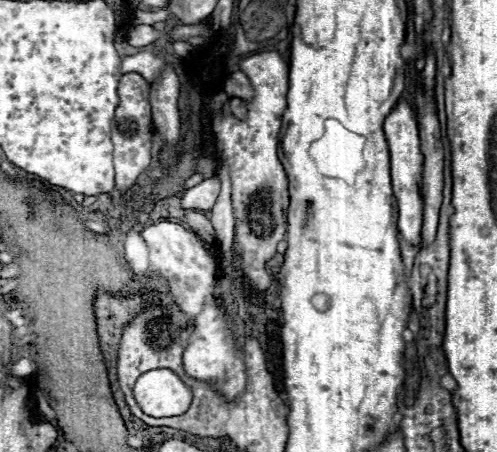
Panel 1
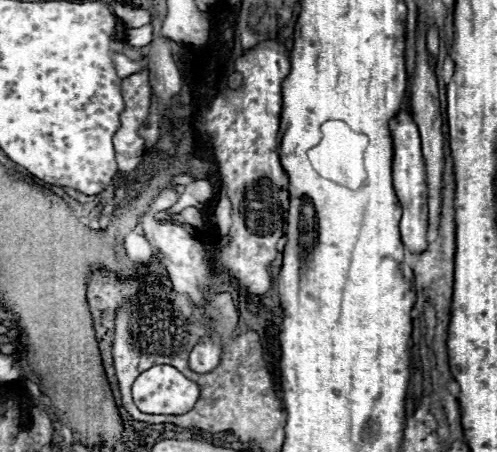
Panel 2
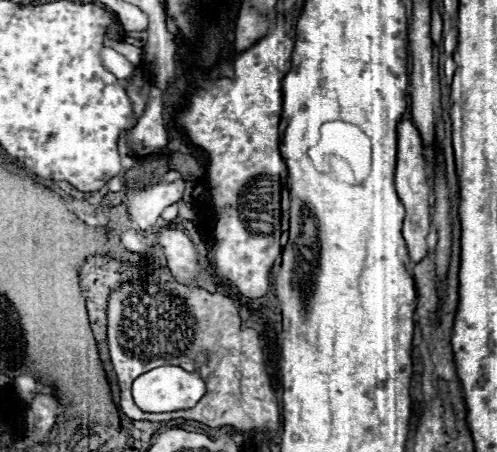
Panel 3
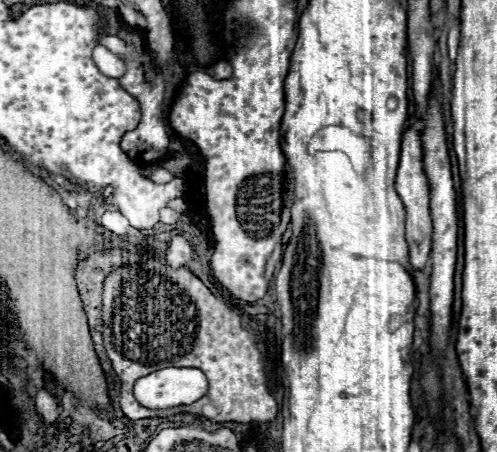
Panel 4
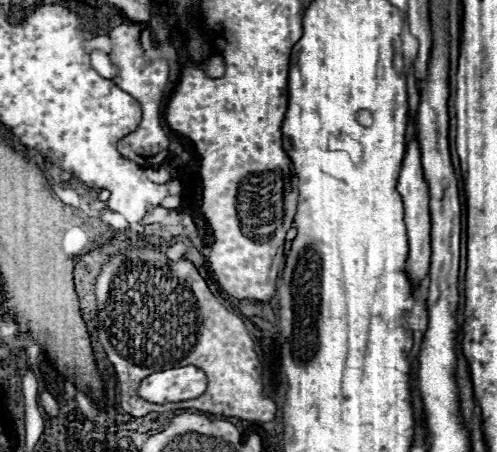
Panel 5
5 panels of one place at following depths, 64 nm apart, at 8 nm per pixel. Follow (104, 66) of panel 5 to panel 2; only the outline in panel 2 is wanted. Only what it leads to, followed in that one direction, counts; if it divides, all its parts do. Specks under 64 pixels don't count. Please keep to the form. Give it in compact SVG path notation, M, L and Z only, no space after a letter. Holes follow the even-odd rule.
M146 58L138 60L138 62L134 62L134 60L112 60L112 62L114 62L114 68L116 68L116 72L118 72L120 78L128 78L128 74L140 72L140 70L144 70L146 64L148 64Z

